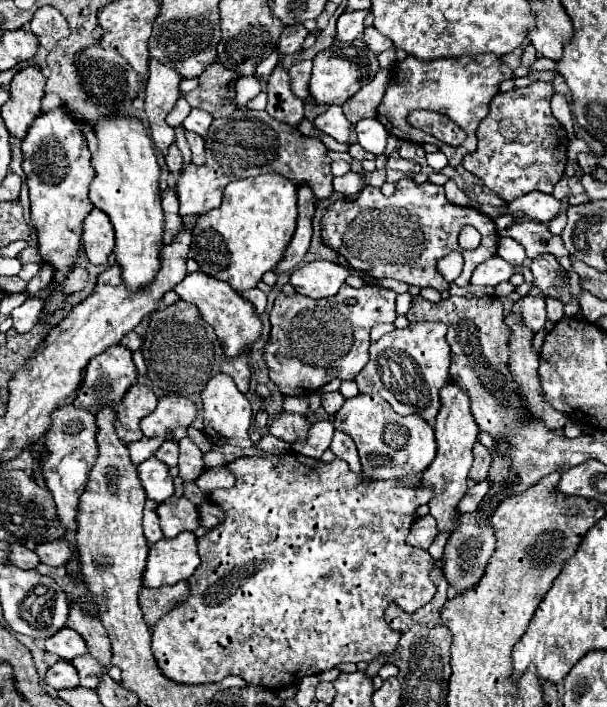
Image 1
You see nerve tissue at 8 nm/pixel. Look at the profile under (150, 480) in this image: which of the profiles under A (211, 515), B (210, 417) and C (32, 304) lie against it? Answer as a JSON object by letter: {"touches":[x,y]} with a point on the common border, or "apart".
{"A":"apart","B":"apart","C":"apart"}

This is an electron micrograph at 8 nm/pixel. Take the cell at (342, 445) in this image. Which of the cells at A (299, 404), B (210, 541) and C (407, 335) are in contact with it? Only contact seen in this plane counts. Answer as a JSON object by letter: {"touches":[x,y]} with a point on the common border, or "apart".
{"A":"apart","B":{"touches":[347,465]},"C":"apart"}

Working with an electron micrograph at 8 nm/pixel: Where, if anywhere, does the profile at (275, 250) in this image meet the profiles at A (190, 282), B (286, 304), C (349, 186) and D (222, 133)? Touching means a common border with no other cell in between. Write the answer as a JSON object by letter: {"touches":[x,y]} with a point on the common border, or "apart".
{"A":{"touches":[220,280]},"B":"apart","C":"apart","D":{"touches":[248,178]}}

